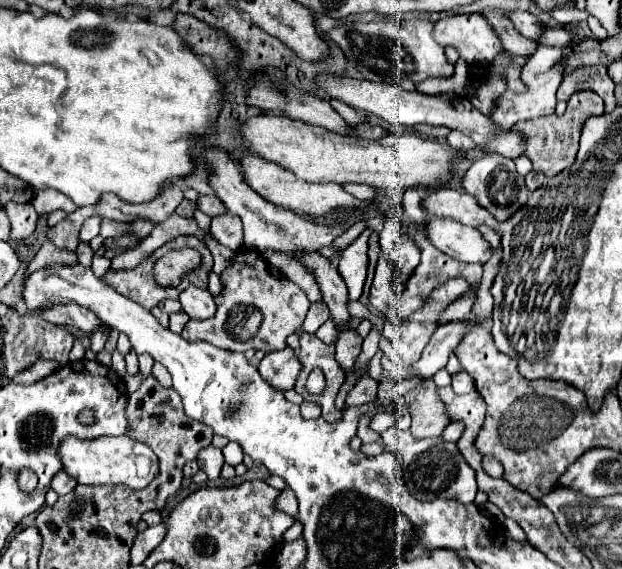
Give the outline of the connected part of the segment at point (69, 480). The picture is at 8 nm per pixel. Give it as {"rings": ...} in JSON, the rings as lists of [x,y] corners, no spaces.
{"rings":[[[59,471],[51,481],[51,489],[57,491],[59,495],[71,493],[71,489],[75,489],[75,485],[77,485],[77,481],[73,477],[69,477],[67,473],[63,473],[63,471]]]}

